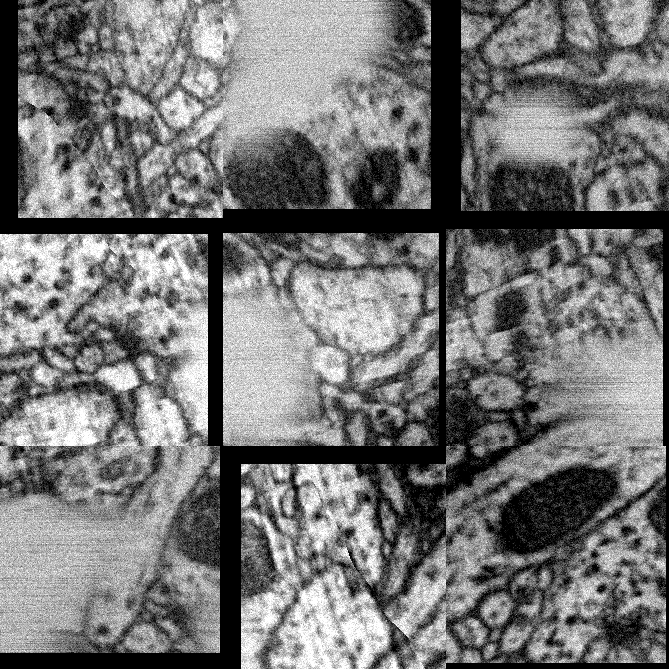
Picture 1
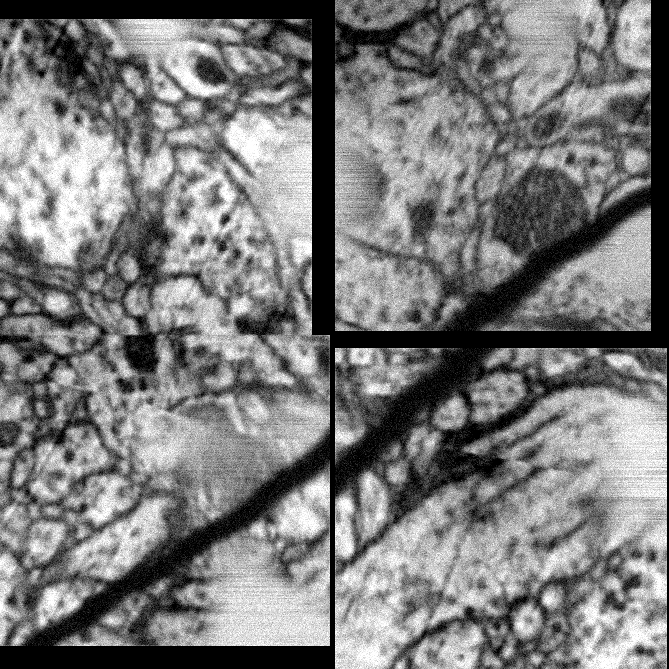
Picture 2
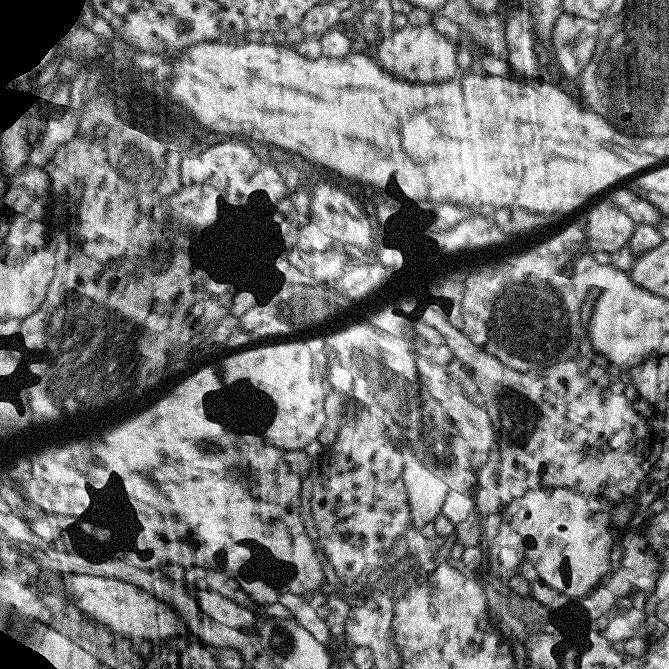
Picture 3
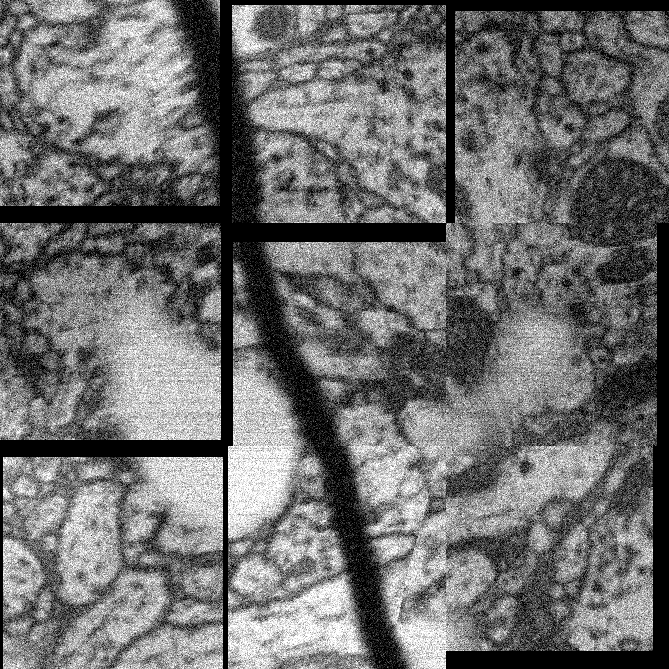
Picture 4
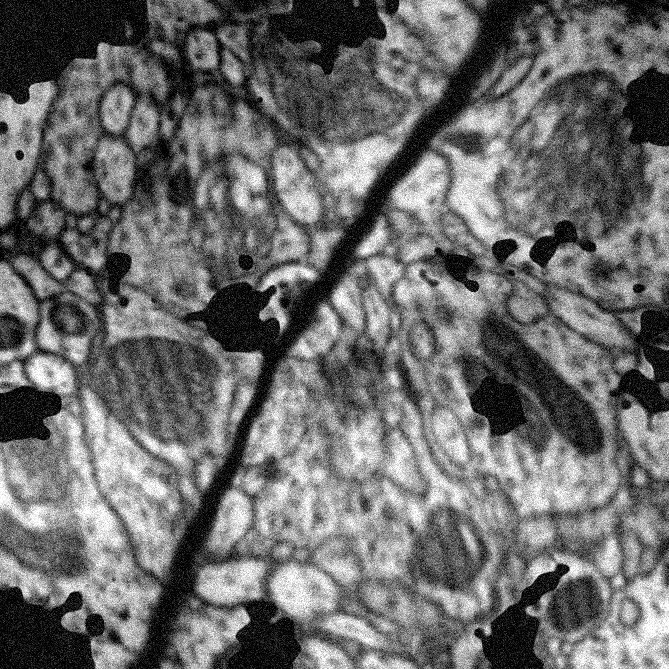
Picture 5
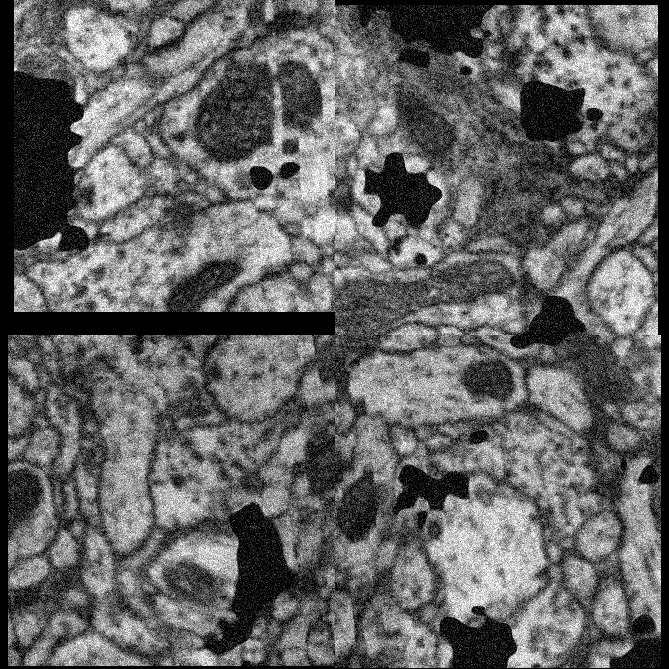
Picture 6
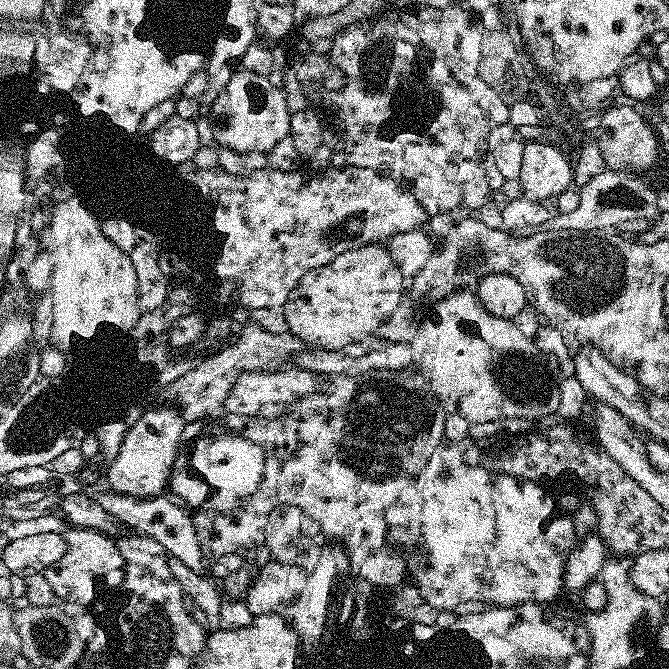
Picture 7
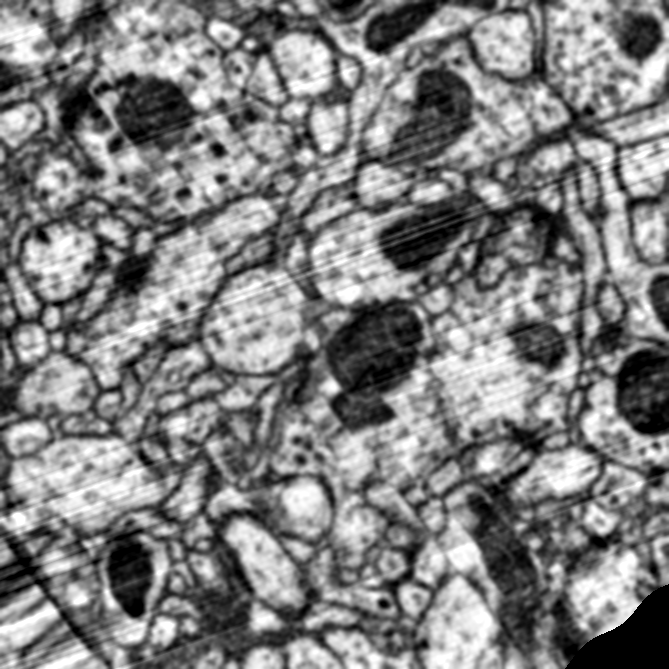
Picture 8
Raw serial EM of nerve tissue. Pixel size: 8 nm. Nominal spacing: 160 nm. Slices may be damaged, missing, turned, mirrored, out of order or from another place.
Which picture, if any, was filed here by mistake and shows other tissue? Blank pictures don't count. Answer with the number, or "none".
5

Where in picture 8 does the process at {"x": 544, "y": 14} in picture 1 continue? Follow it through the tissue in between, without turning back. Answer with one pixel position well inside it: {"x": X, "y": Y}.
{"x": 58, "y": 259}

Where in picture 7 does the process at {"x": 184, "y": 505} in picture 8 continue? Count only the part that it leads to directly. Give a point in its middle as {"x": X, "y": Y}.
{"x": 203, "y": 388}

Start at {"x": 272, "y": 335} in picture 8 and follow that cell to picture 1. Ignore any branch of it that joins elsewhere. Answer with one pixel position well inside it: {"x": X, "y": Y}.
{"x": 366, "y": 313}

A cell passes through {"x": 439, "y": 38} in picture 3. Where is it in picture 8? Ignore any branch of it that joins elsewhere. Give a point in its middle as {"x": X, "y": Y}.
{"x": 503, "y": 42}

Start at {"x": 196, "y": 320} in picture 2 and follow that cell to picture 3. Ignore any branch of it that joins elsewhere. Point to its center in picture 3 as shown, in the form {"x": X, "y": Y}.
{"x": 426, "y": 492}

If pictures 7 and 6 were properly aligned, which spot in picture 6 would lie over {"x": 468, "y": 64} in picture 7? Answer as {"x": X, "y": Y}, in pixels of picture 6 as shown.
{"x": 328, "y": 60}

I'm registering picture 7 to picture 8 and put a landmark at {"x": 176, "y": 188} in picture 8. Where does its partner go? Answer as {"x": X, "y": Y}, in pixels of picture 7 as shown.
{"x": 388, "y": 151}

